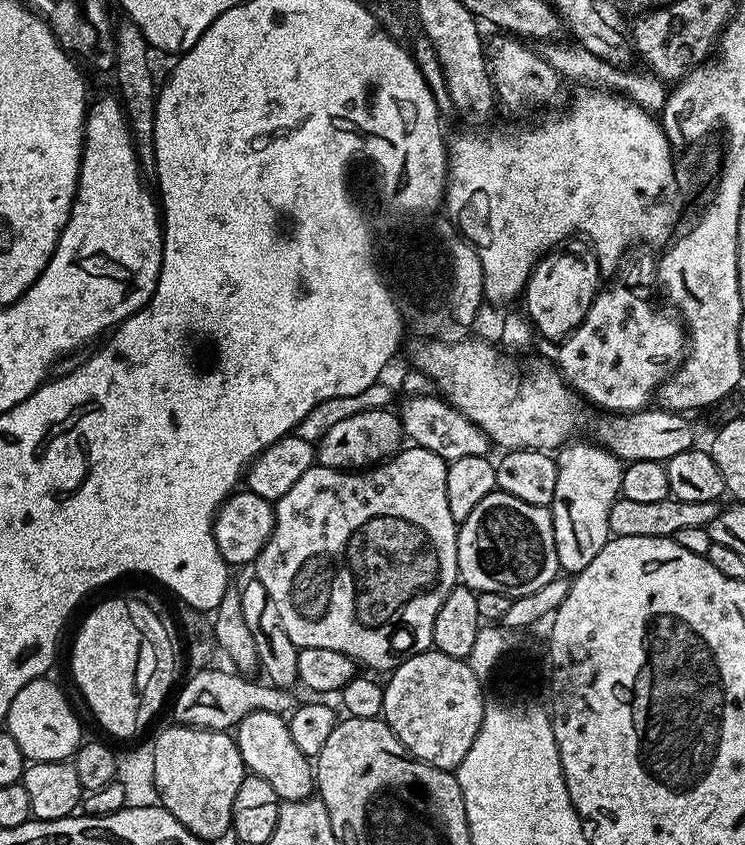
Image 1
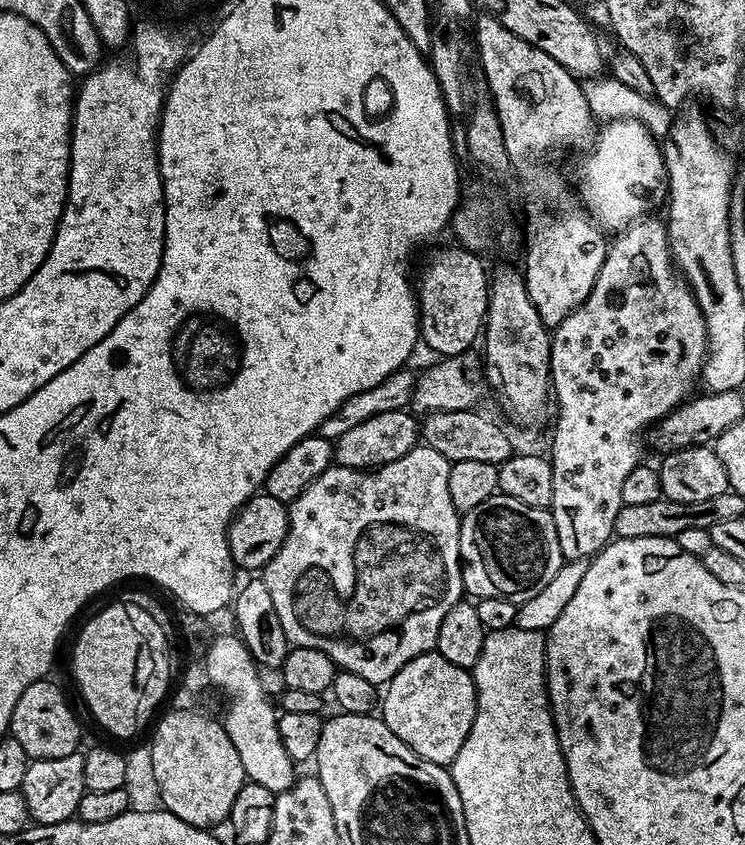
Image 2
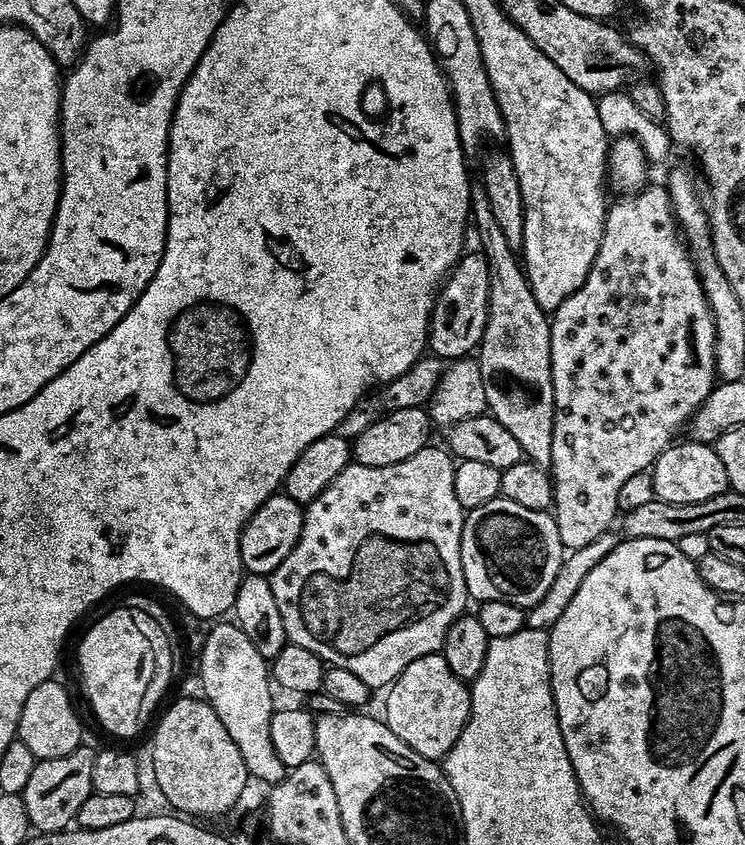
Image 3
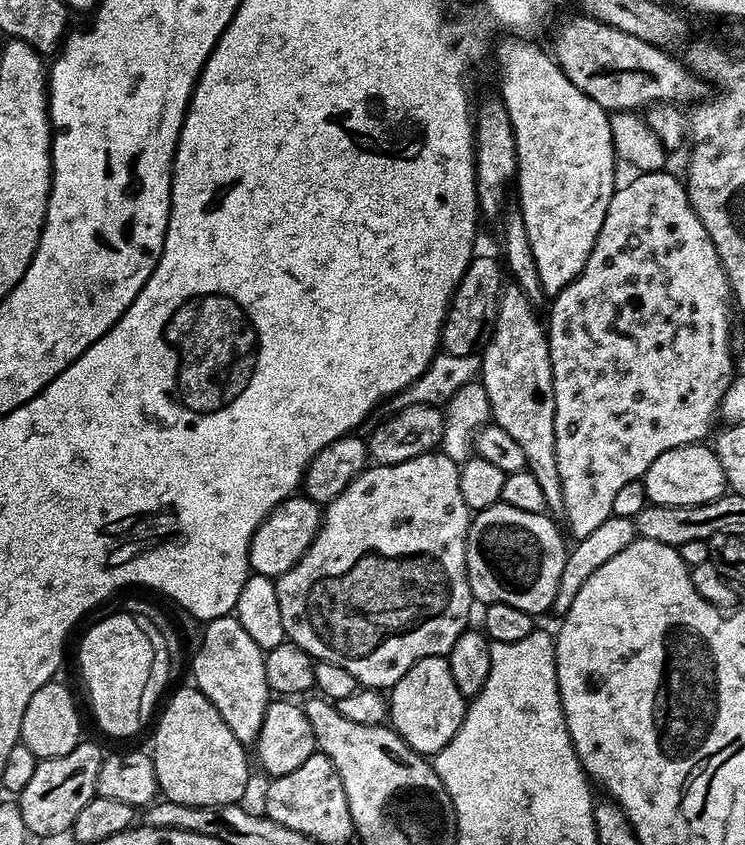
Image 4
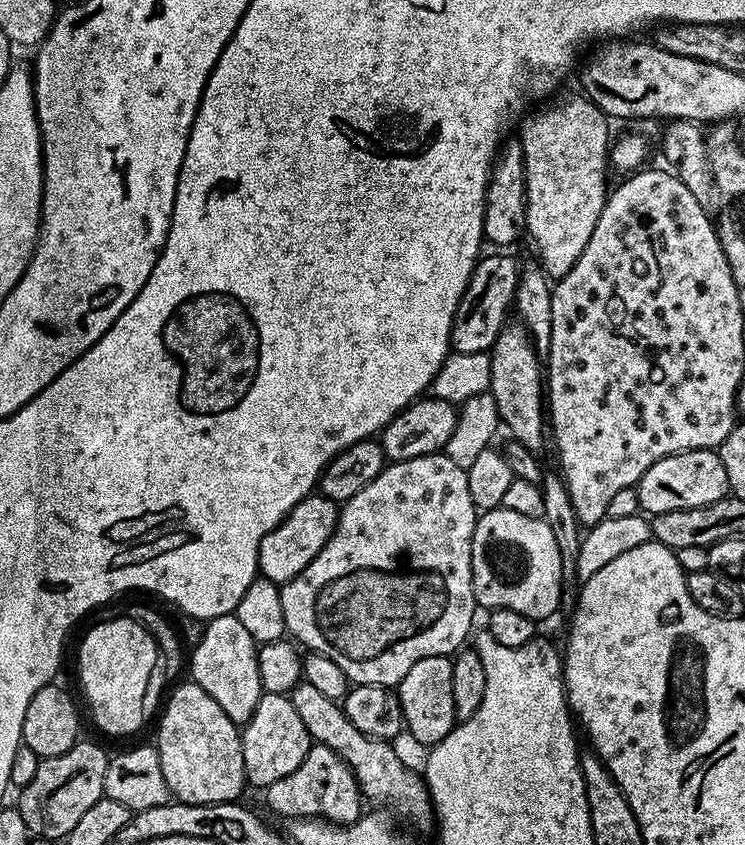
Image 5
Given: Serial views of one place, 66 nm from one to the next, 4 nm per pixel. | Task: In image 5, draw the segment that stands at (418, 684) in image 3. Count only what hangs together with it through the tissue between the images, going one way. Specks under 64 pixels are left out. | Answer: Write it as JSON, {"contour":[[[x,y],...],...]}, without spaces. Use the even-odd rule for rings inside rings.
{"contour":[[[431,656],[422,658],[422,662],[414,662],[414,666],[410,666],[410,674],[406,674],[406,678],[402,678],[398,685],[398,695],[404,727],[418,742],[427,746],[437,744],[456,727],[458,721],[454,710],[454,682],[449,657]]]}

